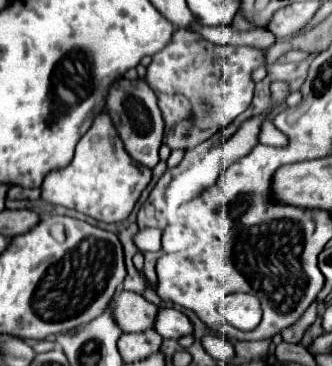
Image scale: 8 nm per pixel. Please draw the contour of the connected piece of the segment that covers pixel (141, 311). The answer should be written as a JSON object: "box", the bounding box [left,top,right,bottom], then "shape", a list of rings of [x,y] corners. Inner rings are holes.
{"box":[114,291,158,333],"shape":[[[122,291],[114,301],[116,321],[124,333],[142,333],[152,329],[158,315],[158,307],[154,303],[132,291]]]}

